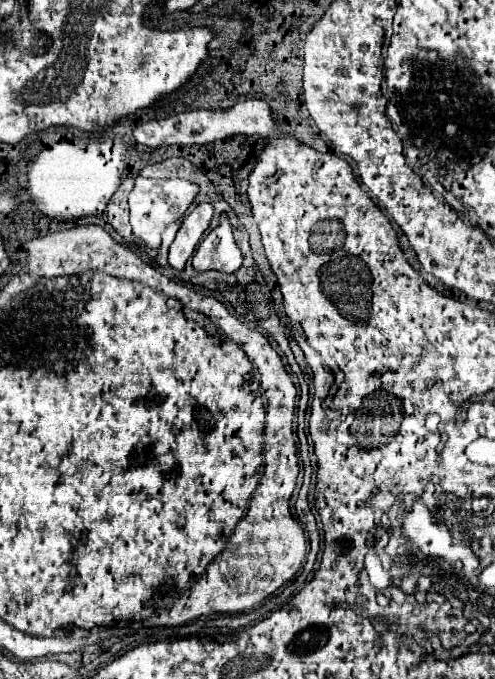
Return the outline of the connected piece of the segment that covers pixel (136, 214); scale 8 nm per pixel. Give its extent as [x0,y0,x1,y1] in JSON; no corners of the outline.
[129,178,197,248]

